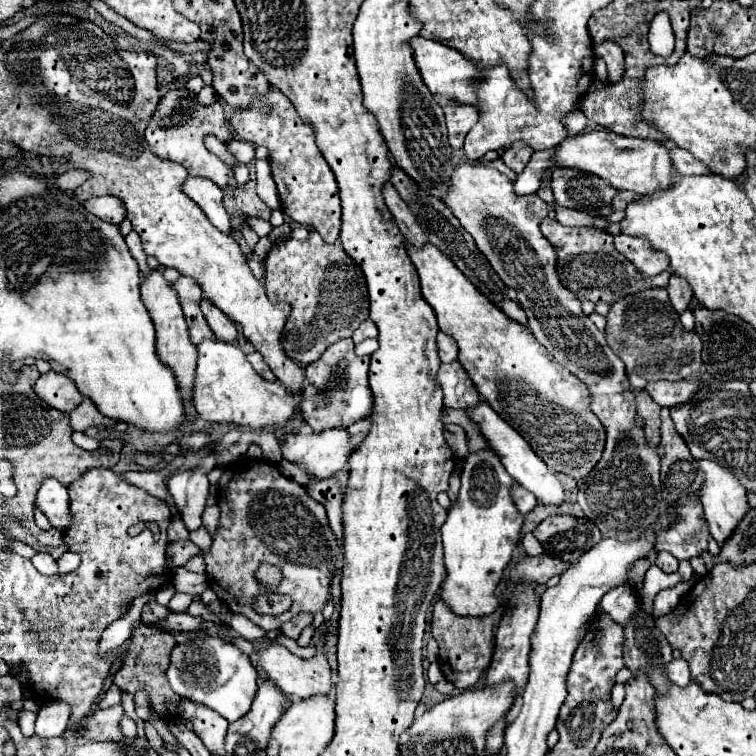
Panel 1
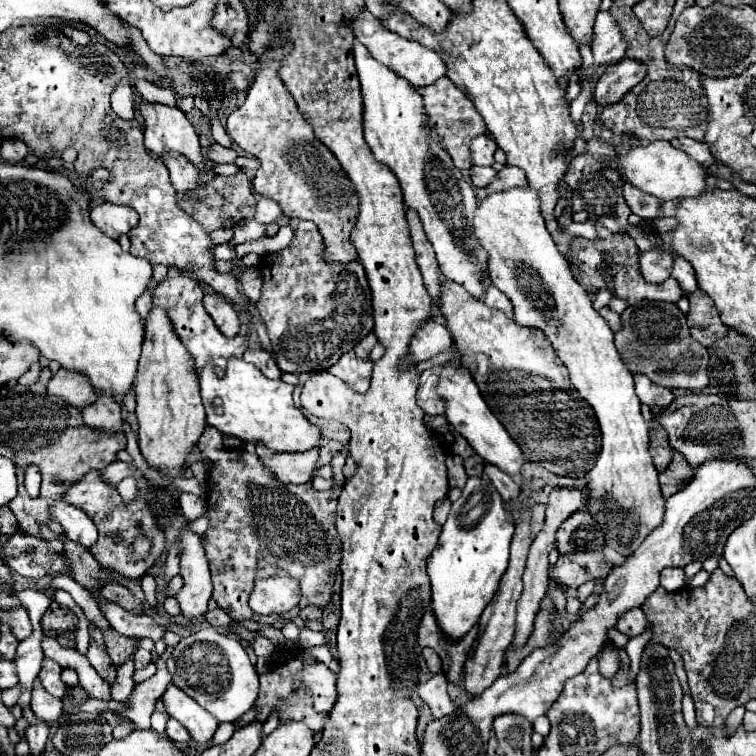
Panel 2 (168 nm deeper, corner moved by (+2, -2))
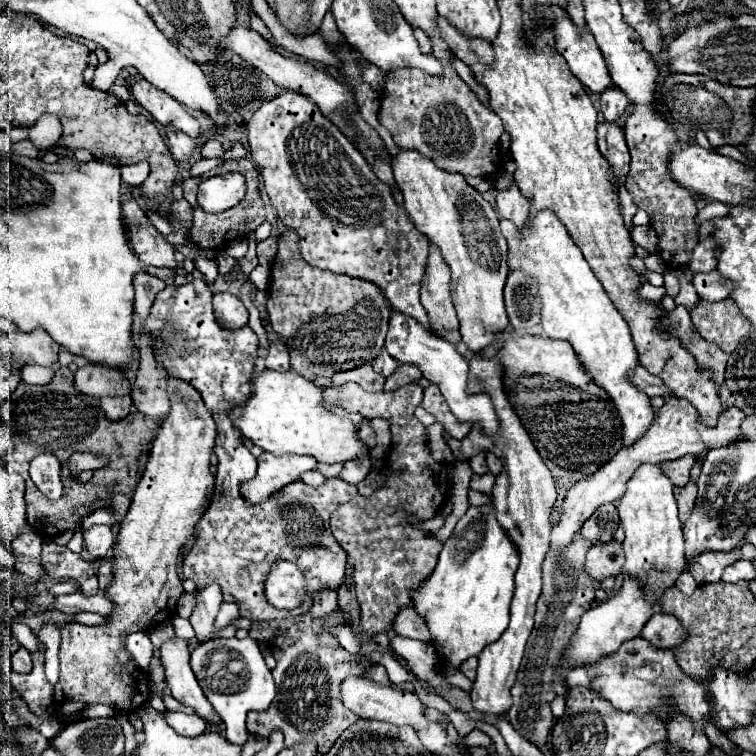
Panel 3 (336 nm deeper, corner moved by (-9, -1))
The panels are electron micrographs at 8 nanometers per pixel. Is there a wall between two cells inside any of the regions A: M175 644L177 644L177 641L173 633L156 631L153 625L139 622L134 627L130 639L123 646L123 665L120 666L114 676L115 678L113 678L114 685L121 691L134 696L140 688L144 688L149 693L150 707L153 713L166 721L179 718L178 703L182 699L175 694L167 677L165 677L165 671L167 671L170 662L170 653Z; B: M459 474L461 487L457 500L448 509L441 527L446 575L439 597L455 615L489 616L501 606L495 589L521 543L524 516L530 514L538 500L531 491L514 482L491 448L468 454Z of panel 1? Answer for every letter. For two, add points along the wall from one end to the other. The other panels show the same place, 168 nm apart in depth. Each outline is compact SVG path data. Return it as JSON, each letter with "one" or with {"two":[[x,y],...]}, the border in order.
{"A":"one","B":{"two":[[514,482],[510,486],[510,497],[516,508],[524,515]]}}

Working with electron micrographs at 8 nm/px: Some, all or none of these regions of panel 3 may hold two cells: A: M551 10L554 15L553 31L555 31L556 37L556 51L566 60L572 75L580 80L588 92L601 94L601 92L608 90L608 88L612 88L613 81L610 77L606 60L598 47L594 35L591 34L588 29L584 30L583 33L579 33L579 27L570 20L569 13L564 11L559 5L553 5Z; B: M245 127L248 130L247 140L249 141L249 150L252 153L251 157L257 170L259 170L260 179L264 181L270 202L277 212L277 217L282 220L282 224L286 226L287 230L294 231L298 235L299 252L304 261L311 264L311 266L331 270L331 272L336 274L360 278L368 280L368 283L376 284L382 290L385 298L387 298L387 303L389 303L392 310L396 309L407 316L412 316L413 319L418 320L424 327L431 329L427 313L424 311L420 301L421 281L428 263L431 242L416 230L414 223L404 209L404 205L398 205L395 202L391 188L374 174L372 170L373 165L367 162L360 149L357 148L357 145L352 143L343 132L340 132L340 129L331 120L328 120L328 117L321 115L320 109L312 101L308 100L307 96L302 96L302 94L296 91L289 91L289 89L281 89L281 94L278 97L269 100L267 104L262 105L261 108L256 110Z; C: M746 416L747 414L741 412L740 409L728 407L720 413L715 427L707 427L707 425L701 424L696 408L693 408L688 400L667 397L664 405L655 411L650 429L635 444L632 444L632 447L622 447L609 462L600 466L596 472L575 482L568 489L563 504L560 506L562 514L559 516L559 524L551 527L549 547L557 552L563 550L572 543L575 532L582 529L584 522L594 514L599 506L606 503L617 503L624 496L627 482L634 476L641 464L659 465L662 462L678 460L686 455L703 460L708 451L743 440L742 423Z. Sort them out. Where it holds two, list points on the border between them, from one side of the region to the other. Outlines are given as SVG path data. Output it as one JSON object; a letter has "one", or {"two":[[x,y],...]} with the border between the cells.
{"A":"one","B":"one","C":"one"}

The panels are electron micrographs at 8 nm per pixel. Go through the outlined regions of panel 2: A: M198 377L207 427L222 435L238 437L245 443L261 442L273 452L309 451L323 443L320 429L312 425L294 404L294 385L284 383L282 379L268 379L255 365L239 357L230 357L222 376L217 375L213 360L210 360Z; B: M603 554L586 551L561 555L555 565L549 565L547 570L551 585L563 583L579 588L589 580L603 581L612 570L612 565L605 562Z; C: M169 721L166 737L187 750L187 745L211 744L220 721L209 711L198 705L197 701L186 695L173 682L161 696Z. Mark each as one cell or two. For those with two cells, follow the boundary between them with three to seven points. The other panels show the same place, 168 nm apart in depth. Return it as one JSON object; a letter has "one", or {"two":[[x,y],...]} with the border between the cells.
{"A":"one","B":"one","C":{"two":[[170,718],[174,718],[189,733],[193,743]]}}

